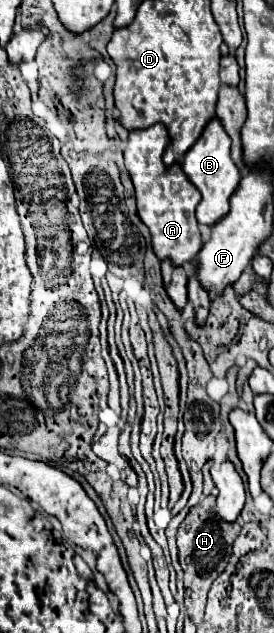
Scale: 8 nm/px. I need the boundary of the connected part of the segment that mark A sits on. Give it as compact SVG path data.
M154 124L142 130L130 130L128 144L124 150L126 170L132 176L136 188L136 202L138 202L138 216L150 228L152 246L160 260L170 258L172 264L180 266L196 258L198 250L202 248L202 238L196 222L196 206L200 202L198 188L186 178L182 166L176 162L166 166L162 156L170 146L170 134L164 124Z

